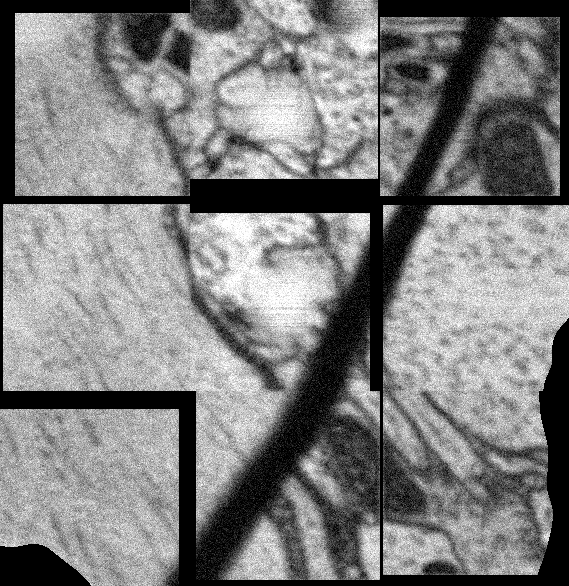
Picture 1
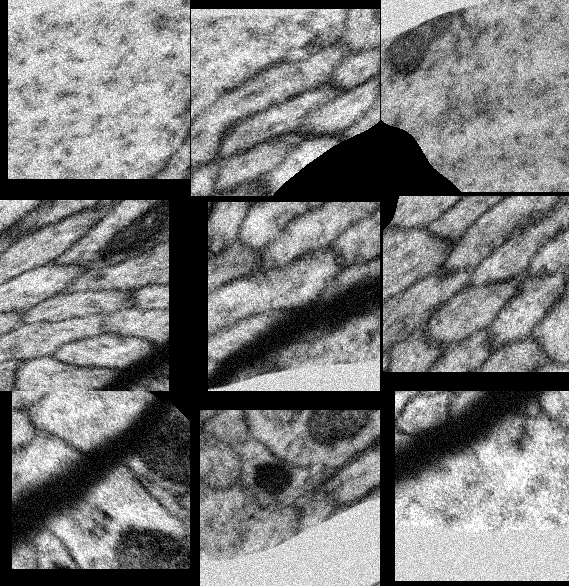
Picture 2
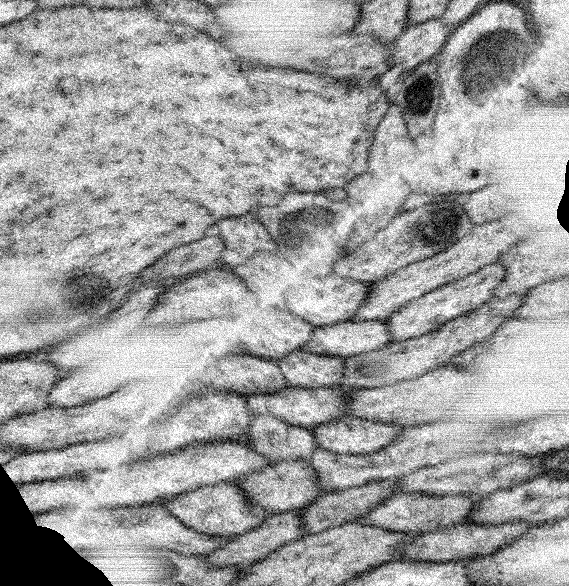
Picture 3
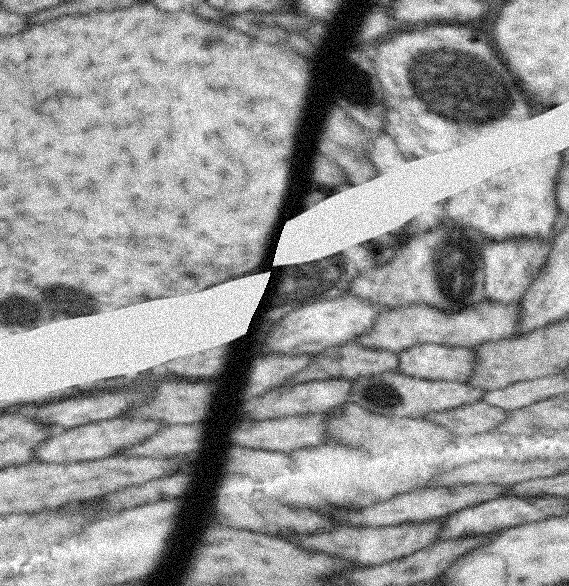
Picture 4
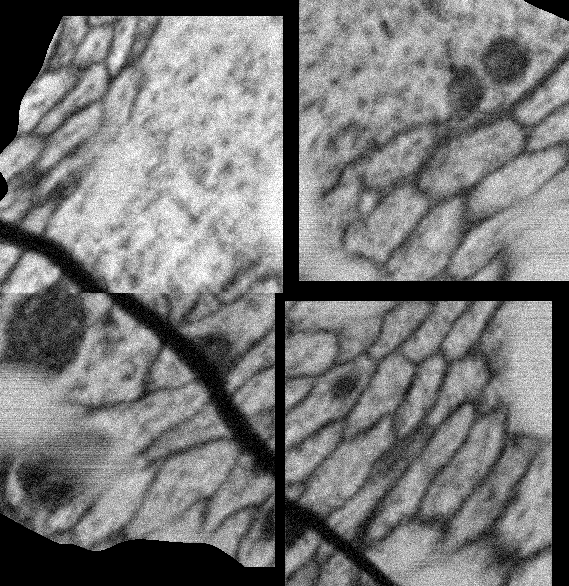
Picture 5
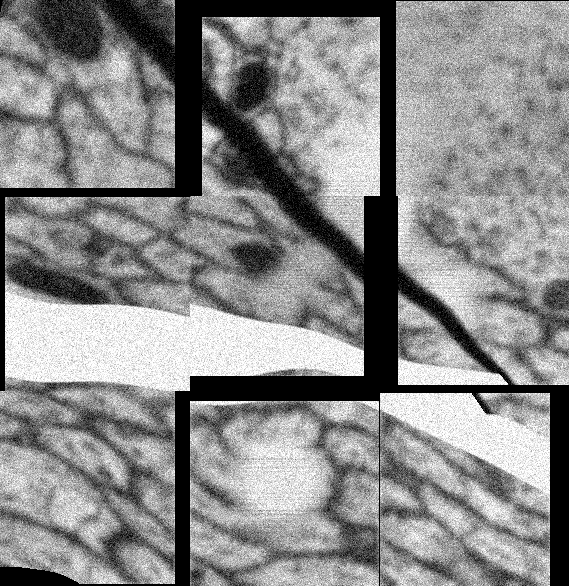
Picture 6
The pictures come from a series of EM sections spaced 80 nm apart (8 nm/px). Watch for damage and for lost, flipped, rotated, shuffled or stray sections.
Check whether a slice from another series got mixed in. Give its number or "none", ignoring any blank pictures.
1

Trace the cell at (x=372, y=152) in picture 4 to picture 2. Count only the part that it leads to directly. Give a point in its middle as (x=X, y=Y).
(x=229, y=425)

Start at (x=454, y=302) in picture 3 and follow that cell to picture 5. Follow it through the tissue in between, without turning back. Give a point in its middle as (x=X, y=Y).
(x=263, y=390)

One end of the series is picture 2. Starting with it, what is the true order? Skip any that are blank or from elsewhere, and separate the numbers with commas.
2, 5, 6, 4, 3

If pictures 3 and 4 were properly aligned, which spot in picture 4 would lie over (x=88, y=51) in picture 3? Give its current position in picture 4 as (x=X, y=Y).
(x=71, y=65)

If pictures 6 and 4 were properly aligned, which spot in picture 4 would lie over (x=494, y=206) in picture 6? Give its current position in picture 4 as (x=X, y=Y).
(x=192, y=245)

